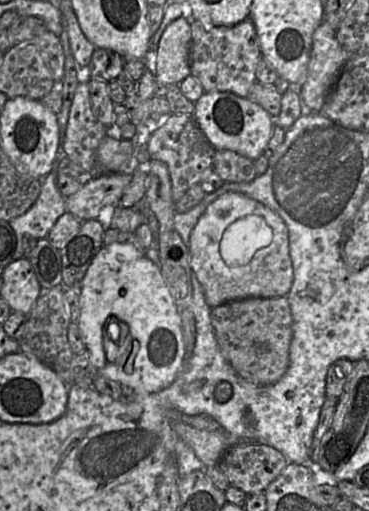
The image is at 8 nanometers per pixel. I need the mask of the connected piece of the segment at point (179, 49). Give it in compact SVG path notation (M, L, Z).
M178 18L167 26L158 45L157 81L179 85L191 75L191 37L191 26L186 18Z

